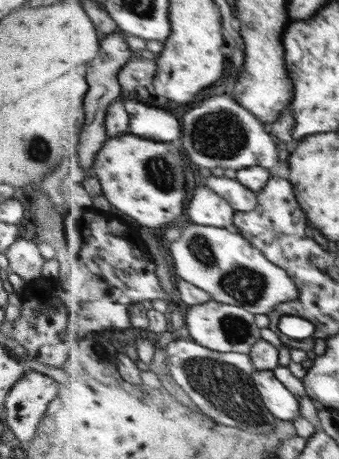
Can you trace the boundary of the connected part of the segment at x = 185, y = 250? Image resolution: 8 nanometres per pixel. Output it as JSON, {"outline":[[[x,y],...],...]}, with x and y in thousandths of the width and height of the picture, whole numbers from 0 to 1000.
{"outline":[[[558,490],[540,499],[540,512],[528,525],[510,525],[490,556],[510,560],[510,603],[578,621],[611,634],[622,649],[661,664],[705,667],[740,678],[752,686],[794,686],[817,673],[817,664],[841,664],[850,658],[879,658],[882,634],[870,610],[853,601],[844,586],[794,569],[782,553],[758,536],[749,536],[726,516],[658,492],[617,495],[617,490]]]}

